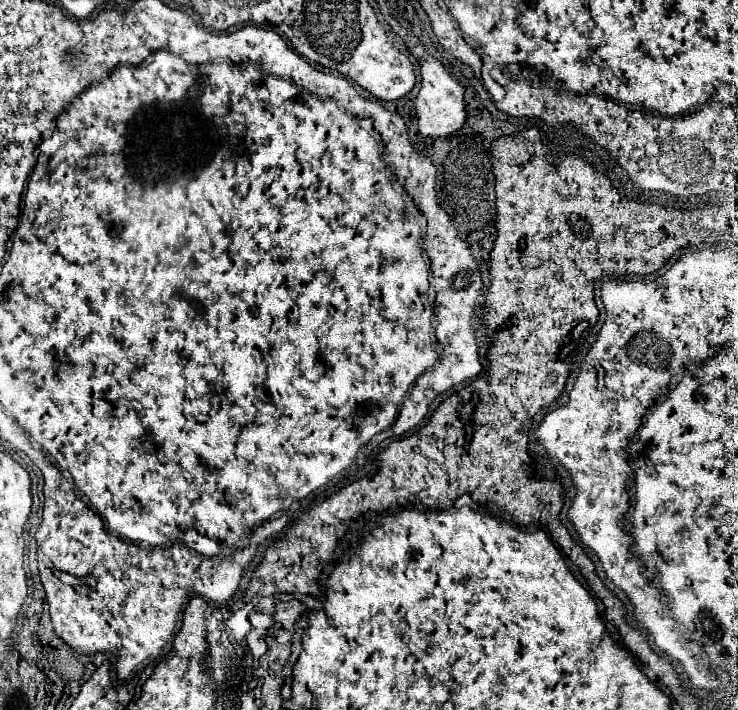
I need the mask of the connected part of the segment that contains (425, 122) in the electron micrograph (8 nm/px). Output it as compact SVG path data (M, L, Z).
M395 25L393 29L397 33L397 37L405 43L407 51L417 57L419 61L419 73L421 73L421 89L419 89L419 95L415 97L415 113L417 113L417 125L419 125L419 135L423 137L431 137L431 139L437 139L437 137L445 137L445 135L451 135L455 131L459 131L465 123L465 101L463 101L463 87L443 69L443 65L433 59L419 43L417 39L407 31L403 29L401 25Z

